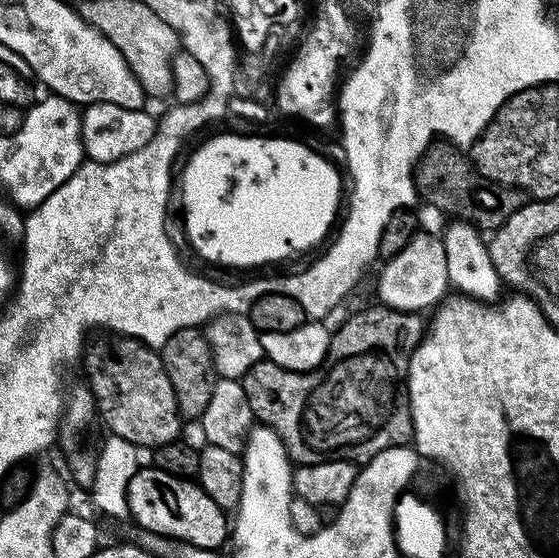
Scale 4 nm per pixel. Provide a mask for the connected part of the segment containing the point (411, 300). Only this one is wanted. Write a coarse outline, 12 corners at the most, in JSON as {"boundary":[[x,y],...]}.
{"boundary":[[419,231],[385,260],[381,304],[423,312],[447,294],[441,238]]}

